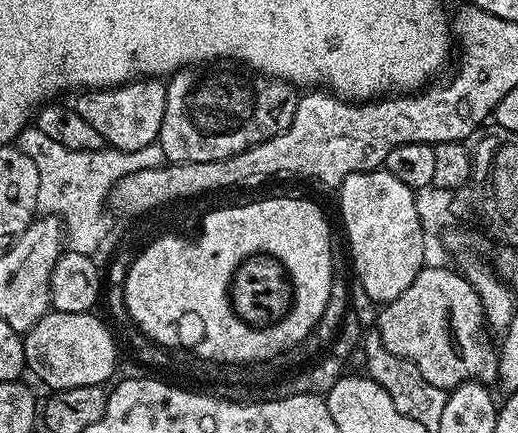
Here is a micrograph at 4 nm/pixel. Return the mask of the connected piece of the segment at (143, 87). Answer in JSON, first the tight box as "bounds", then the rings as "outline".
{"bounds":[76,77,166,151],"outline":[[[161,77],[135,78],[120,86],[90,88],[79,94],[82,95],[76,101],[78,114],[100,132],[107,147],[135,151],[157,143],[166,103],[166,82]]]}

